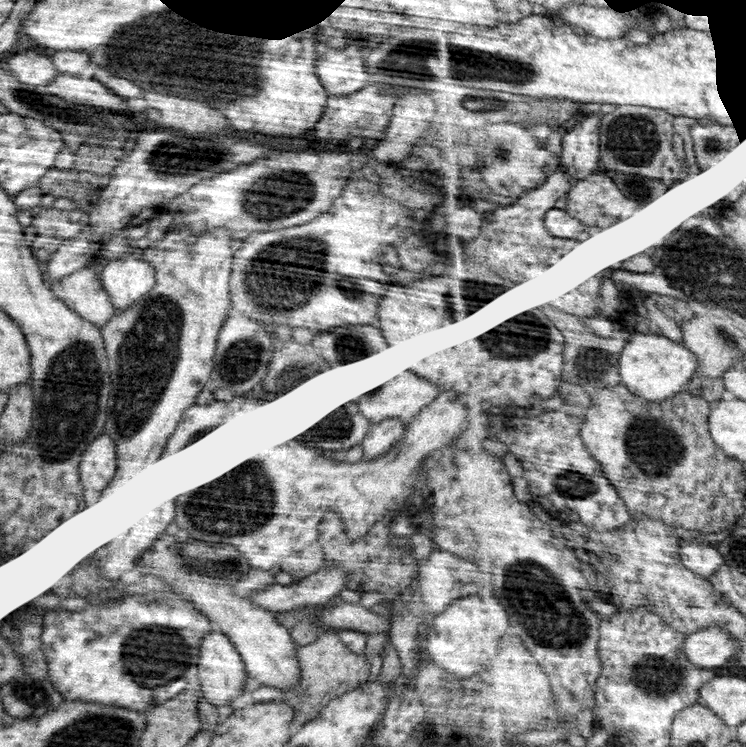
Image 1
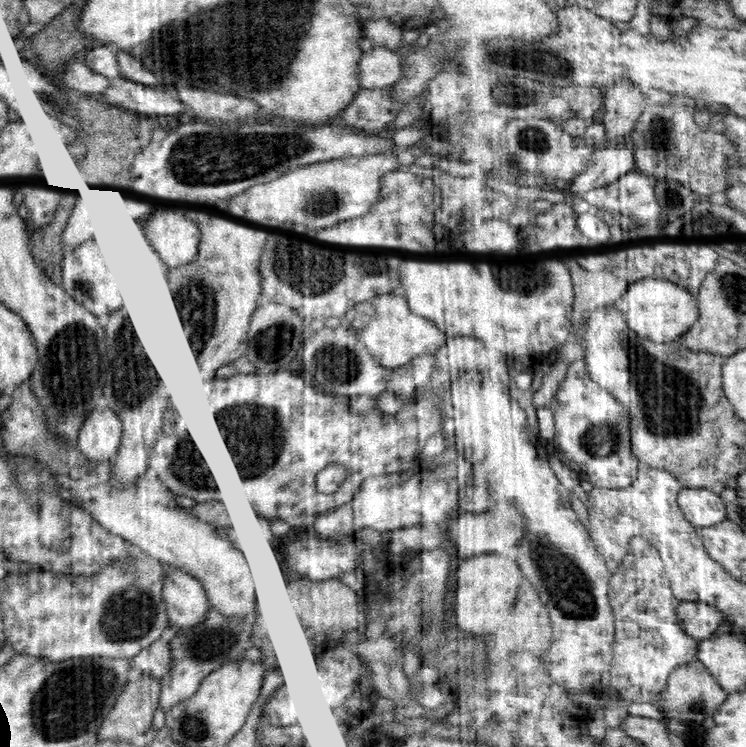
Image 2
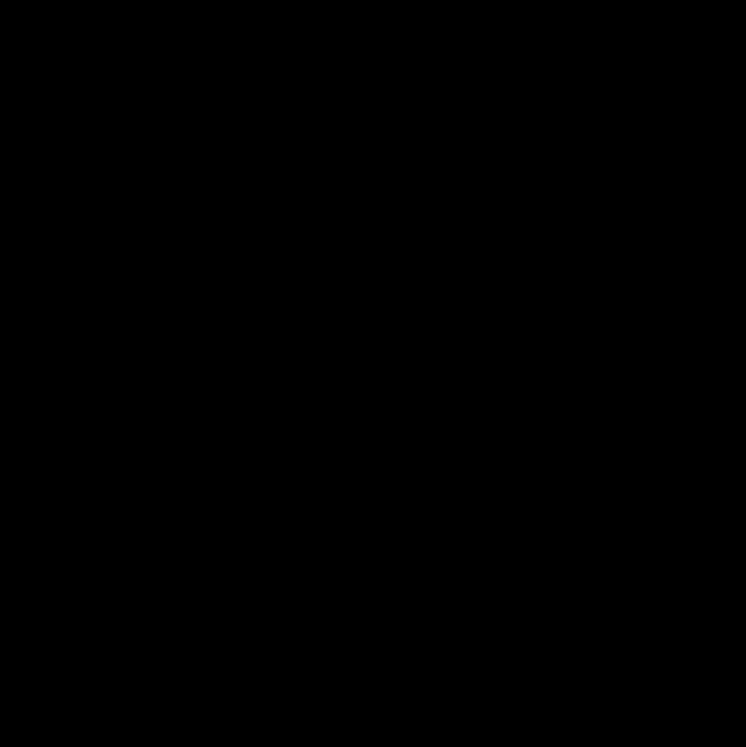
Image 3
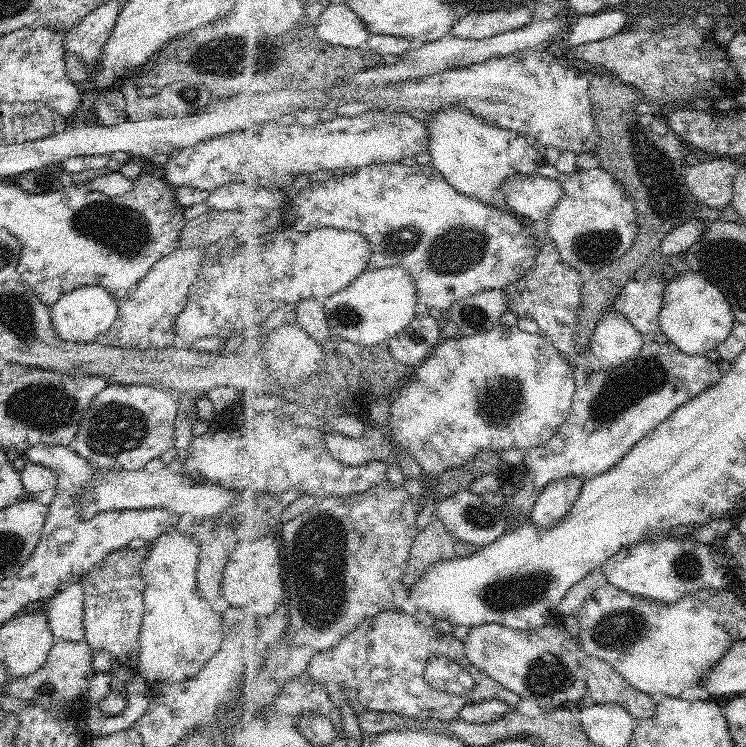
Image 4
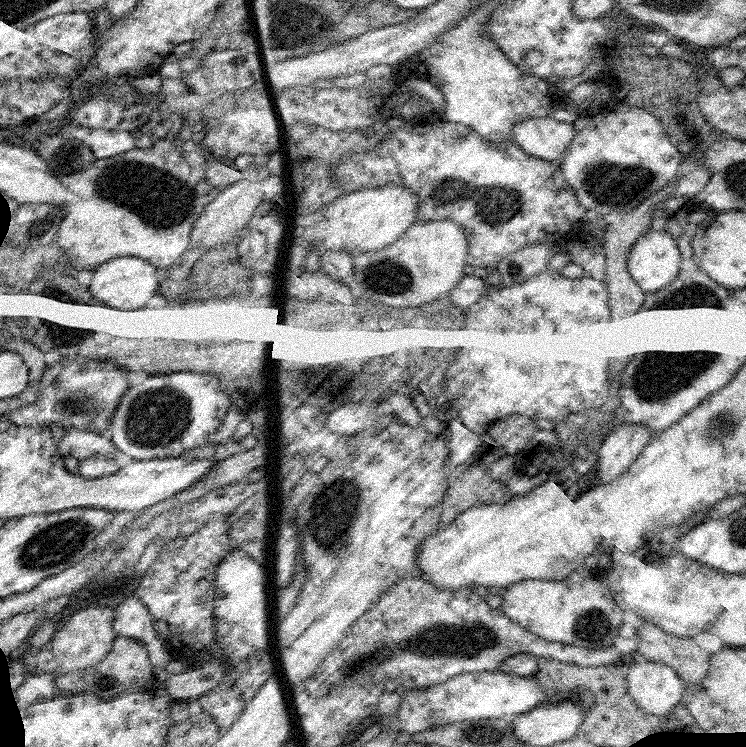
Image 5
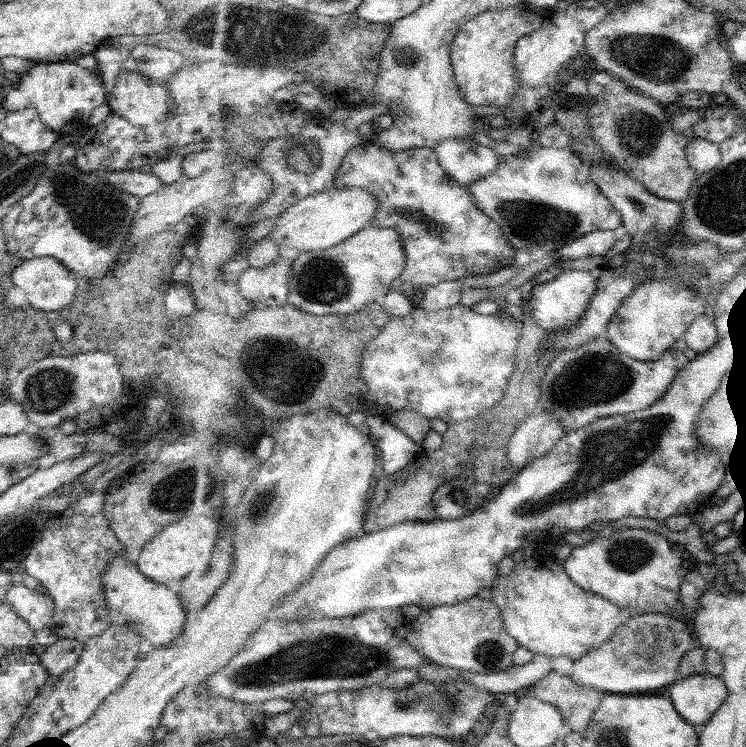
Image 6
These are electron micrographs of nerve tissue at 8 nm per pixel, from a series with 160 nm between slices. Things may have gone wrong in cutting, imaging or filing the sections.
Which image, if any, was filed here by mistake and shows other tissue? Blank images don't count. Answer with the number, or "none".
none

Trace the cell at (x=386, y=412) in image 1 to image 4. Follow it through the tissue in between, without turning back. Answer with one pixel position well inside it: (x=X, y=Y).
(x=377, y=305)

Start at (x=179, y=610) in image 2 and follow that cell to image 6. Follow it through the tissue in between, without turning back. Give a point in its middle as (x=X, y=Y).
(x=535, y=438)

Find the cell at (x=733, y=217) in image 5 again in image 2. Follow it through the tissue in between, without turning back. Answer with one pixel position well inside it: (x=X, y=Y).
(x=4, y=350)

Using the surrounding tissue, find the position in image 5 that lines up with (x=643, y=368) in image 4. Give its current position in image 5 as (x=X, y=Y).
(x=689, y=296)

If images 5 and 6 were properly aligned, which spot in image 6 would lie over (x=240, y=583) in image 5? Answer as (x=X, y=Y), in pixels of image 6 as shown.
(x=117, y=566)

